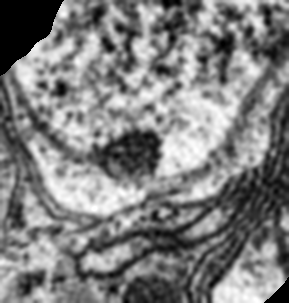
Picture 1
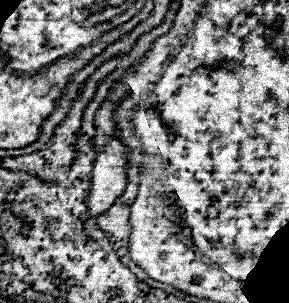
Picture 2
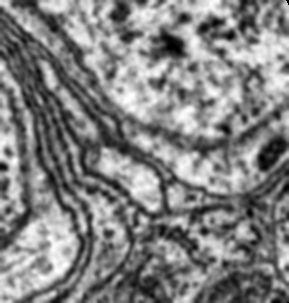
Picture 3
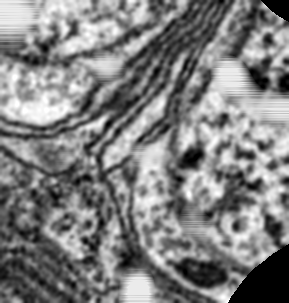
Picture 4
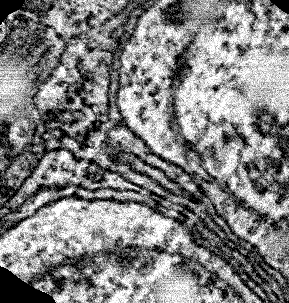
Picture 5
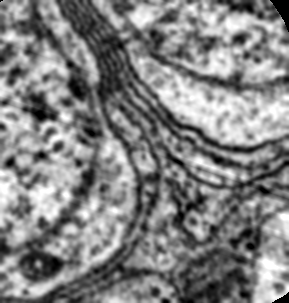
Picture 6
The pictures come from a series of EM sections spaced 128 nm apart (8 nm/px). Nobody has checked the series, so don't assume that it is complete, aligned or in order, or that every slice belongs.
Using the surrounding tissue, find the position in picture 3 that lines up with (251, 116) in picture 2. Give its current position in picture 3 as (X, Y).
(175, 30)

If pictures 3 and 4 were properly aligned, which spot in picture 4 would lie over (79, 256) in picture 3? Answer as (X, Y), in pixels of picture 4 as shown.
(28, 121)

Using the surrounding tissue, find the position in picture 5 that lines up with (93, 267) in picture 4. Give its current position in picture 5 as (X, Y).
(61, 55)

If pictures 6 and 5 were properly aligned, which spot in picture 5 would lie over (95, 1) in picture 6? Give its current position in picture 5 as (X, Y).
(238, 270)

